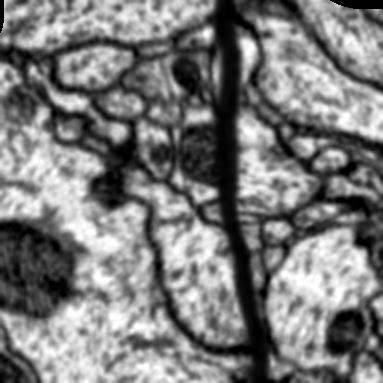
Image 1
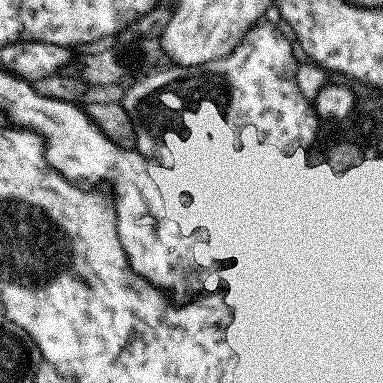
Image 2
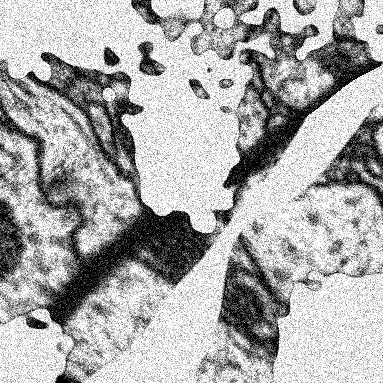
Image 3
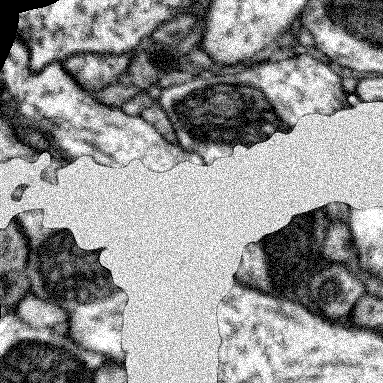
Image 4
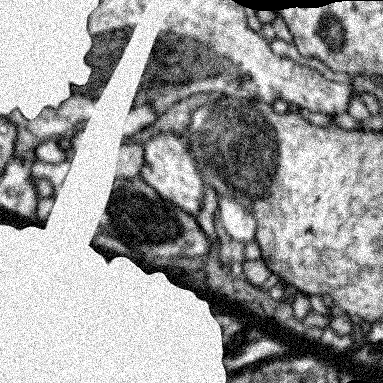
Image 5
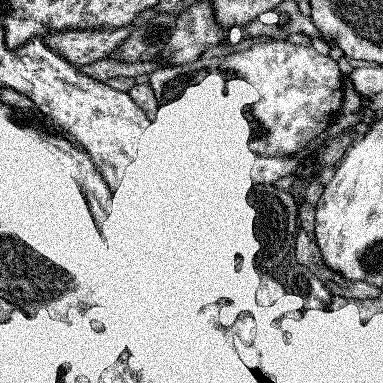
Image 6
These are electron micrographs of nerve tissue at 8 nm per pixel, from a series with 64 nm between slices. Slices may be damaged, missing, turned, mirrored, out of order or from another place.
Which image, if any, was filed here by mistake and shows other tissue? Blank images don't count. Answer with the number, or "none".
5

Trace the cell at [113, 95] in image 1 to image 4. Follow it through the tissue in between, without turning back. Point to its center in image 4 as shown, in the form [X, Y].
[113, 96]

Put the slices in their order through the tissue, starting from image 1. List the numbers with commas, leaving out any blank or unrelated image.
1, 2, 3, 4, 6

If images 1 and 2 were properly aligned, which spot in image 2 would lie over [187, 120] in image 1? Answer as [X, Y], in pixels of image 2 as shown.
[138, 91]

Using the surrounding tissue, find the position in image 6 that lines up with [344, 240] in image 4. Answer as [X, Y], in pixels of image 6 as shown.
[307, 241]

